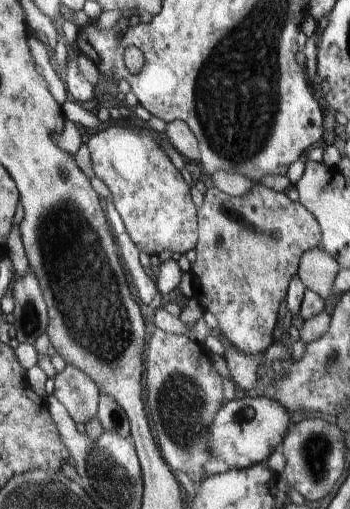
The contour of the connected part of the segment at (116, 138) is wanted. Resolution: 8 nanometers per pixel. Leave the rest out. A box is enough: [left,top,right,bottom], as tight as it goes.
[86,126,198,256]

